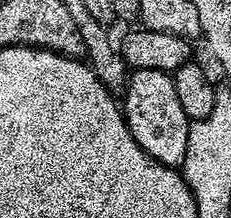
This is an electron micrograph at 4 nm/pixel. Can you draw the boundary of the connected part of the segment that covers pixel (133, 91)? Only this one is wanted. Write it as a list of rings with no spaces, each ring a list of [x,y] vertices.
[[[136,69],[128,76],[123,90],[123,114],[131,137],[155,161],[180,168],[187,153],[187,133],[190,119],[179,105],[172,74],[155,69]]]

